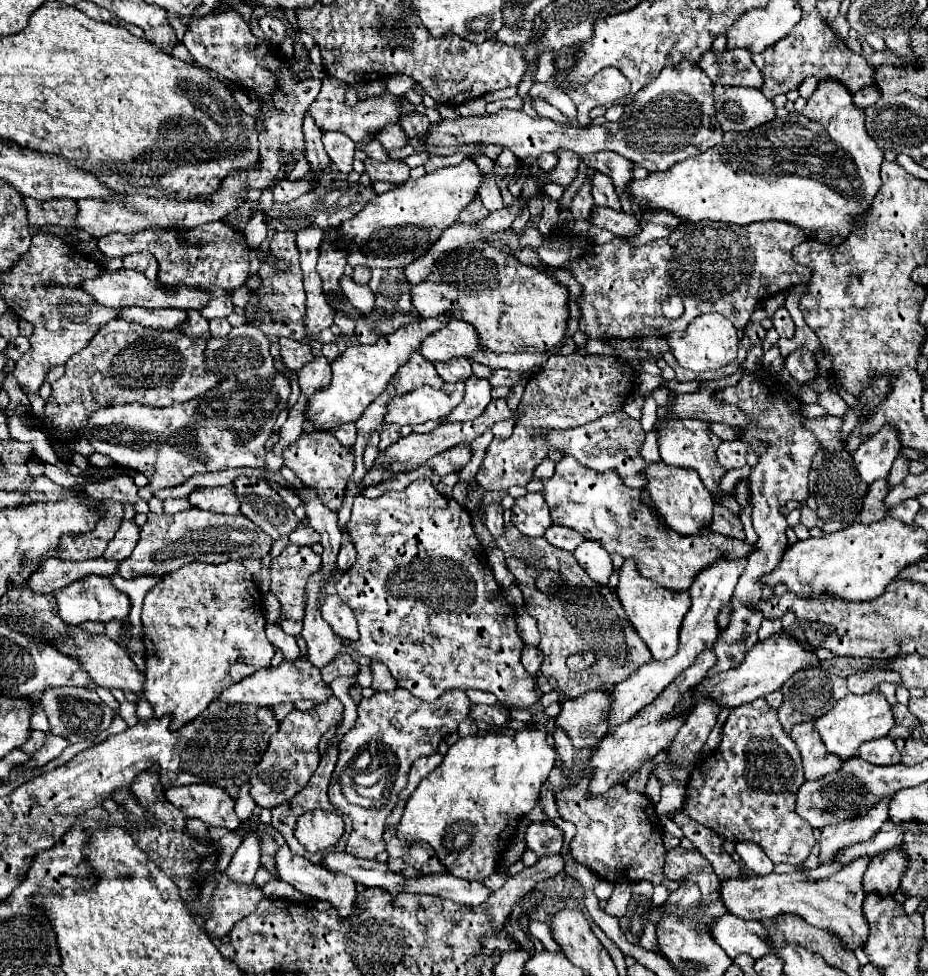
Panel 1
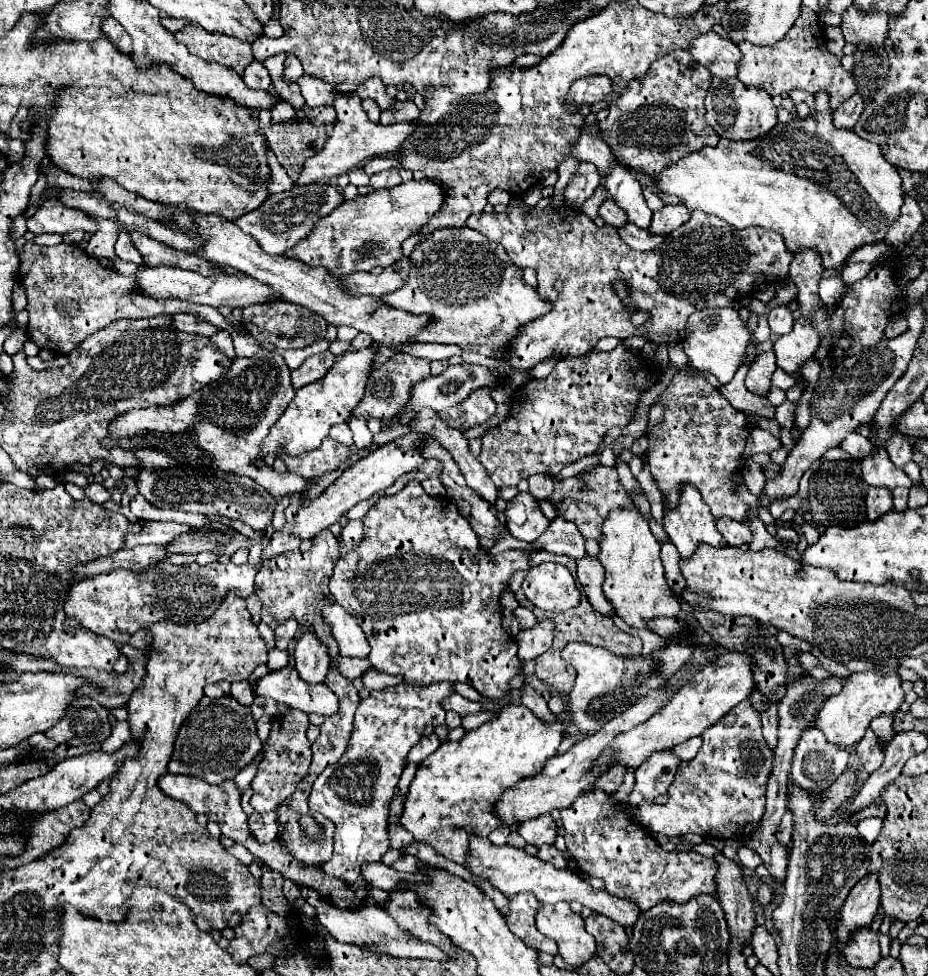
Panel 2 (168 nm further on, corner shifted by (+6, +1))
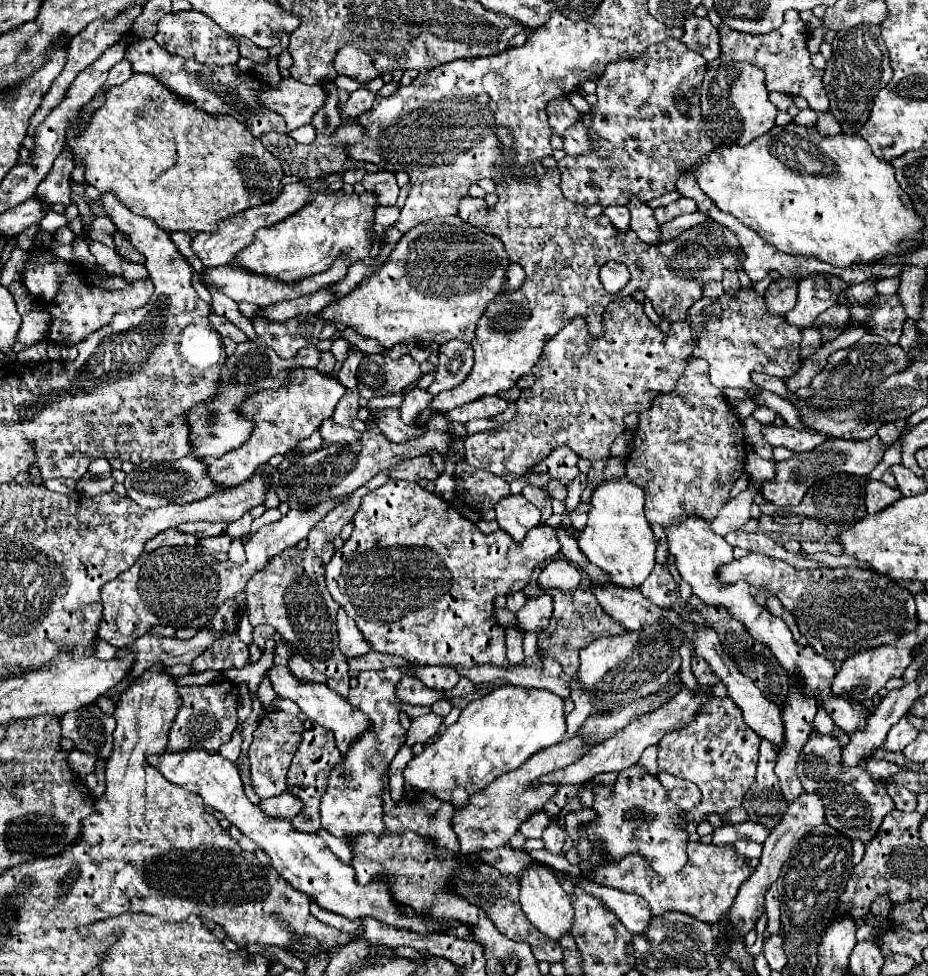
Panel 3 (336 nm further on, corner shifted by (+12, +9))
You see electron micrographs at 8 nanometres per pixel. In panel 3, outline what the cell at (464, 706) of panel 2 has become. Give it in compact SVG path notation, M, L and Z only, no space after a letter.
M405 676L397 682L397 700L403 704L413 704L413 706L431 706L433 702L441 700L441 692L427 688L419 678Z

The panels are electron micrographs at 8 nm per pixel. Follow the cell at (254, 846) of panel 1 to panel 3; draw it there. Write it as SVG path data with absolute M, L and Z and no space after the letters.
M283 792L279 796L267 798L261 802L261 808L267 816L275 818L295 818L299 812L303 812L303 802L293 796L291 792Z

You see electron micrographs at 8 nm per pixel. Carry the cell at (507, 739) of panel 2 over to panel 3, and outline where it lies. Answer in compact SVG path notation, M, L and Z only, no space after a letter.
M503 684L493 688L489 694L483 698L477 698L469 702L463 710L459 720L445 728L445 732L429 742L419 756L413 756L405 768L405 788L407 794L413 796L411 788L431 788L431 794L439 800L447 800L453 806L461 808L467 804L467 796L473 792L479 792L485 788L491 780L499 778L501 774L519 768L523 762L527 762L533 754L539 750L559 744L567 732L565 726L565 714L563 714L563 698L549 690L541 688L523 688L523 686L513 686L513 684Z

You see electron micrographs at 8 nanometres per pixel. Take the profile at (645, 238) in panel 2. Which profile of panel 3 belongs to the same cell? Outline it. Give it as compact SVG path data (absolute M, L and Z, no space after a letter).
M703 212L677 216L675 220L671 220L671 222L667 222L667 224L661 226L661 238L663 238L663 240L673 240L675 236L683 234L685 230L695 228L697 224L701 224L701 222L709 222L709 220L711 220L711 218L709 218L707 214L703 214Z

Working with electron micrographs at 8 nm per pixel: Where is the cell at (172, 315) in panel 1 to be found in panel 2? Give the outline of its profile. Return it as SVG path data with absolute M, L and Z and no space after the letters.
M173 314L171 316L171 324L173 324L173 328L177 328L181 332L197 334L197 336L205 336L205 338L209 338L213 332L217 332L215 326L211 326L203 318L191 316L191 314Z

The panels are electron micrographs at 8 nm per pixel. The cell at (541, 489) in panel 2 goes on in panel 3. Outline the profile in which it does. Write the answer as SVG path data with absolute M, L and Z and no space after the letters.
M525 486L523 488L523 496L533 502L539 510L541 510L541 524L545 524L545 520L551 518L551 498L543 488L535 488L535 486Z

